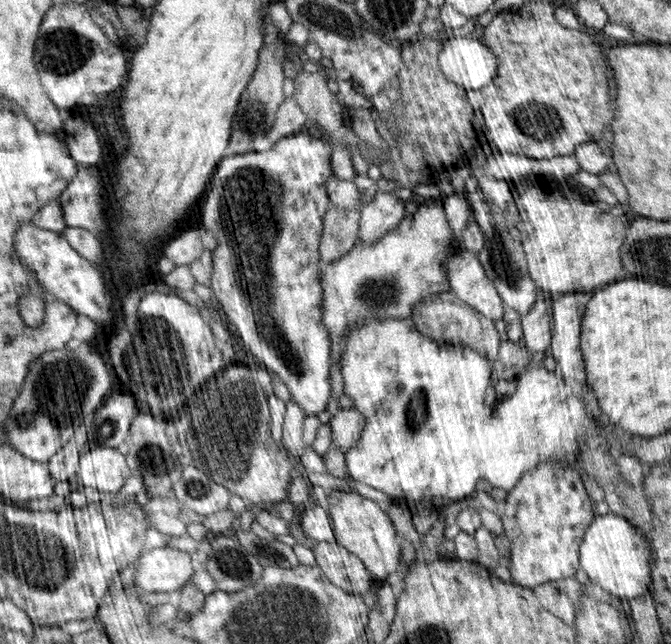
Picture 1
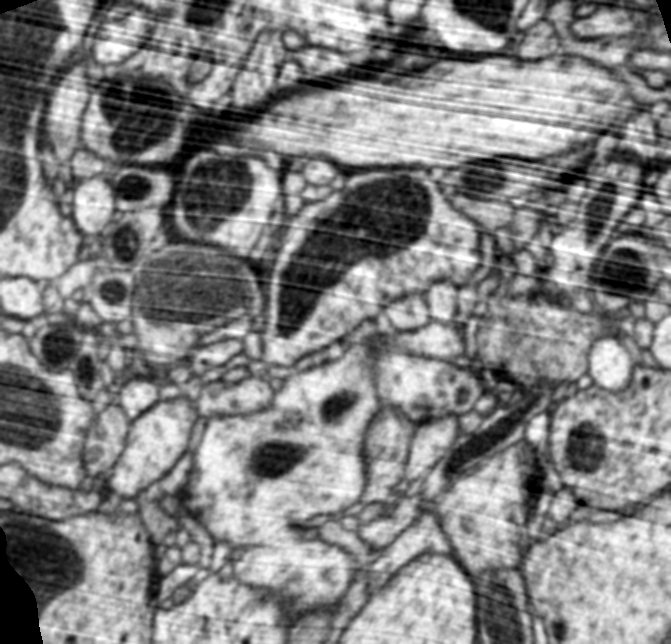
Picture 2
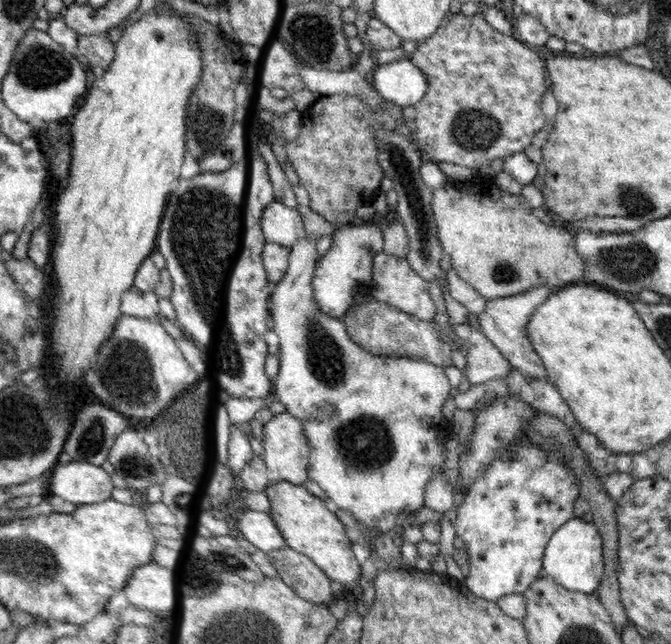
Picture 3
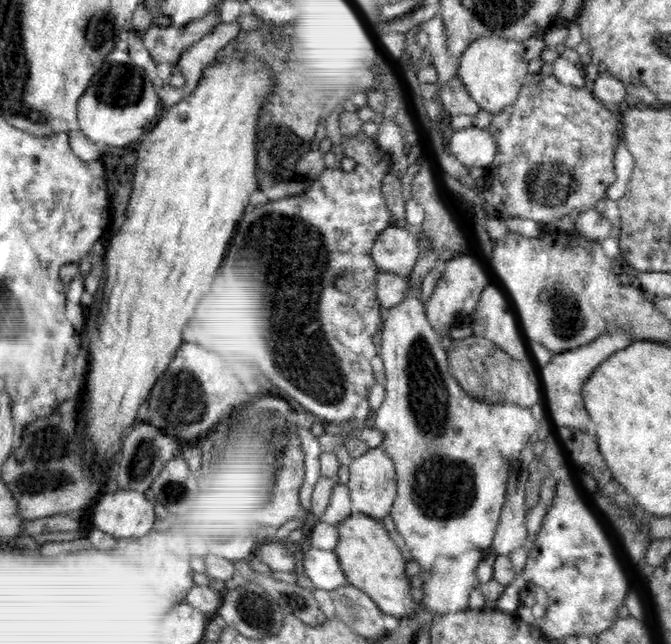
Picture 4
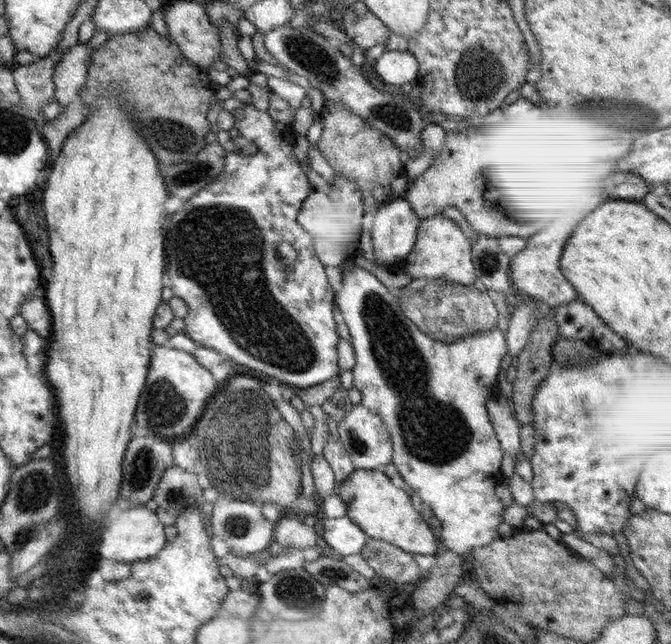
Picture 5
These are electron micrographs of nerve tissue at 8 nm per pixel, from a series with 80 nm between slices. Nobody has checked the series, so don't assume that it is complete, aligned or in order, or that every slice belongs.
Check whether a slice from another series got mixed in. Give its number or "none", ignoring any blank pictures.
none

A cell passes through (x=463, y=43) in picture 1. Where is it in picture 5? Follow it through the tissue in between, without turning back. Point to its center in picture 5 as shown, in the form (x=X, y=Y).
(x=397, y=69)

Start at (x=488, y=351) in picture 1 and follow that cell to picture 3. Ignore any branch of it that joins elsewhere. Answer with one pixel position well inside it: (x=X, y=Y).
(x=385, y=331)

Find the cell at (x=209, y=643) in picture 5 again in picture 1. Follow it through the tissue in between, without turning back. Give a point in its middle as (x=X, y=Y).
(x=163, y=571)

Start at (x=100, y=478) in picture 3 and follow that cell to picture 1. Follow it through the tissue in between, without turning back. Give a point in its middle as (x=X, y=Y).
(x=103, y=469)

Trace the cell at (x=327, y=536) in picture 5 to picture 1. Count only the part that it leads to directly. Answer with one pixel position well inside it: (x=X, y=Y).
(x=317, y=524)

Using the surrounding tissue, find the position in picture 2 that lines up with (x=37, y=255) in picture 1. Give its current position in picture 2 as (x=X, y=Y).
(x=258, y=47)

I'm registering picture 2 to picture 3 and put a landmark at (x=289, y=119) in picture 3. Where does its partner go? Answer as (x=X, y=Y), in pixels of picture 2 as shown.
(x=531, y=276)

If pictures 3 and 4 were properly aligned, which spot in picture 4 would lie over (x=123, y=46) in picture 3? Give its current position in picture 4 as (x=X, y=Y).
(x=203, y=70)

